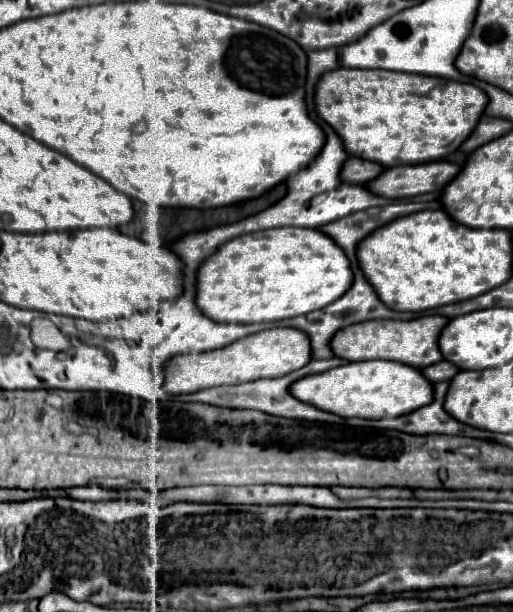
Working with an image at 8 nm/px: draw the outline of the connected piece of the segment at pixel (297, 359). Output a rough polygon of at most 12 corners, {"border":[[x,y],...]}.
{"border":[[273,327],[165,363],[165,391],[283,377],[309,365],[305,331]]}

